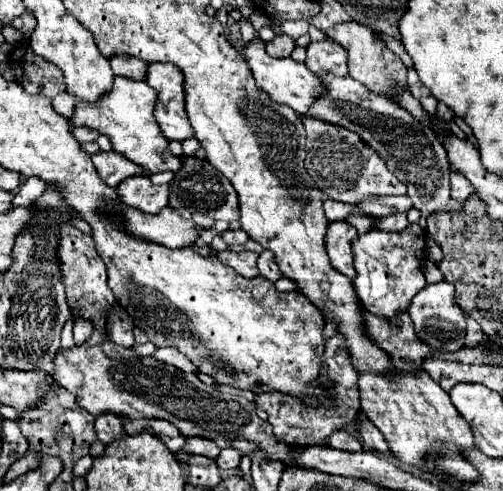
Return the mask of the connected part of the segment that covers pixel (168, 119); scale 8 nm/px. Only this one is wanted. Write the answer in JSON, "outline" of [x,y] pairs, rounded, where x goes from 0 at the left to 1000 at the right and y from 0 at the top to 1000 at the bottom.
{"outline":[[[304,128],[296,132],[292,169],[316,189],[308,242],[324,263],[332,283],[360,287],[360,242],[368,230],[368,181],[364,181],[364,149],[360,141],[336,128]]]}

